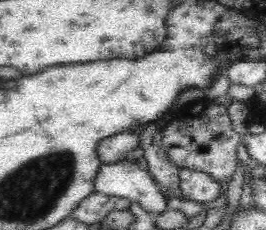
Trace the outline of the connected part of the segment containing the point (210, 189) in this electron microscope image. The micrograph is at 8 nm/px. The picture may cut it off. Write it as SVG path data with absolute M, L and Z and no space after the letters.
M181 167L177 176L179 176L179 183L177 183L179 194L187 201L199 203L213 201L218 197L220 188L224 187L215 182L209 174L188 168Z

